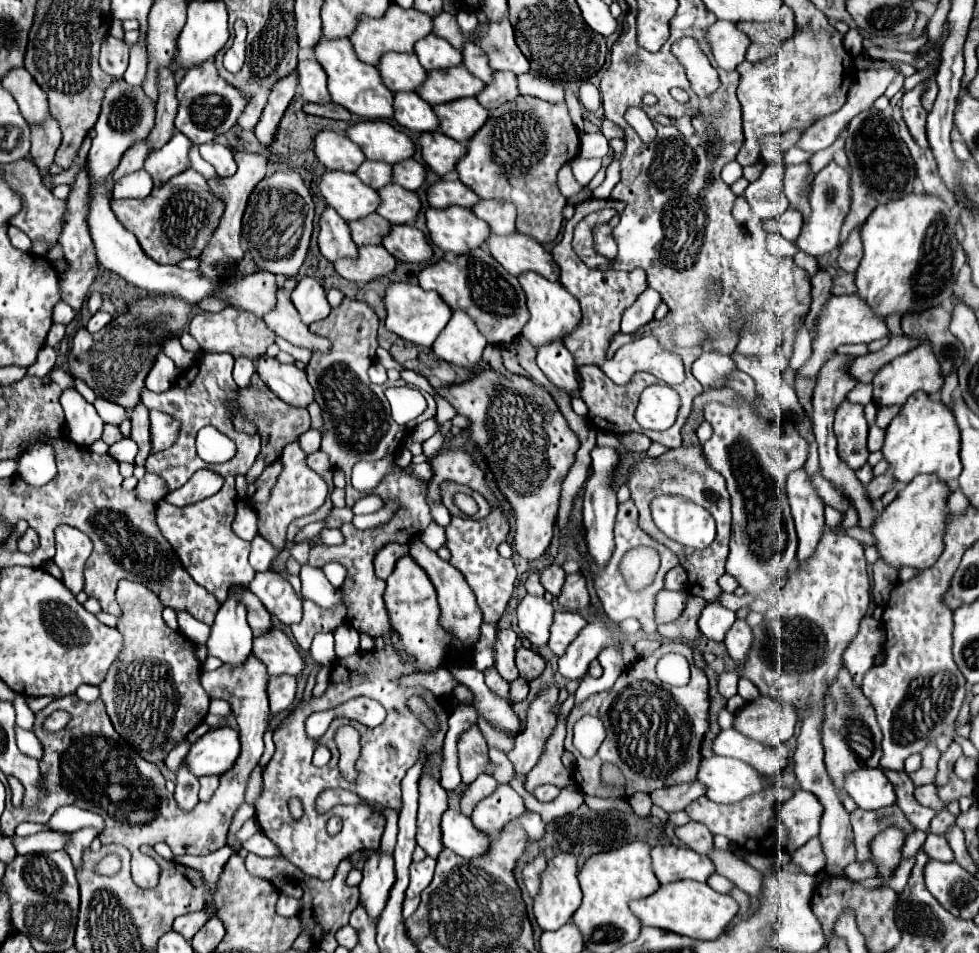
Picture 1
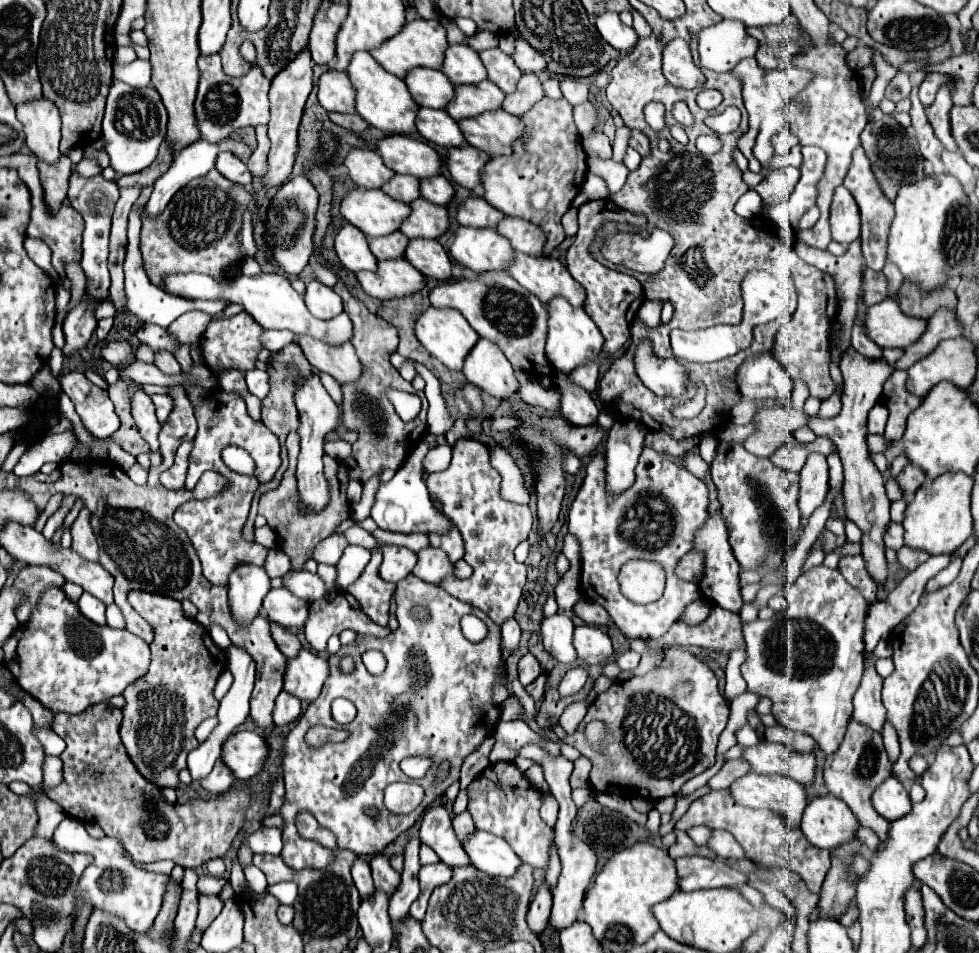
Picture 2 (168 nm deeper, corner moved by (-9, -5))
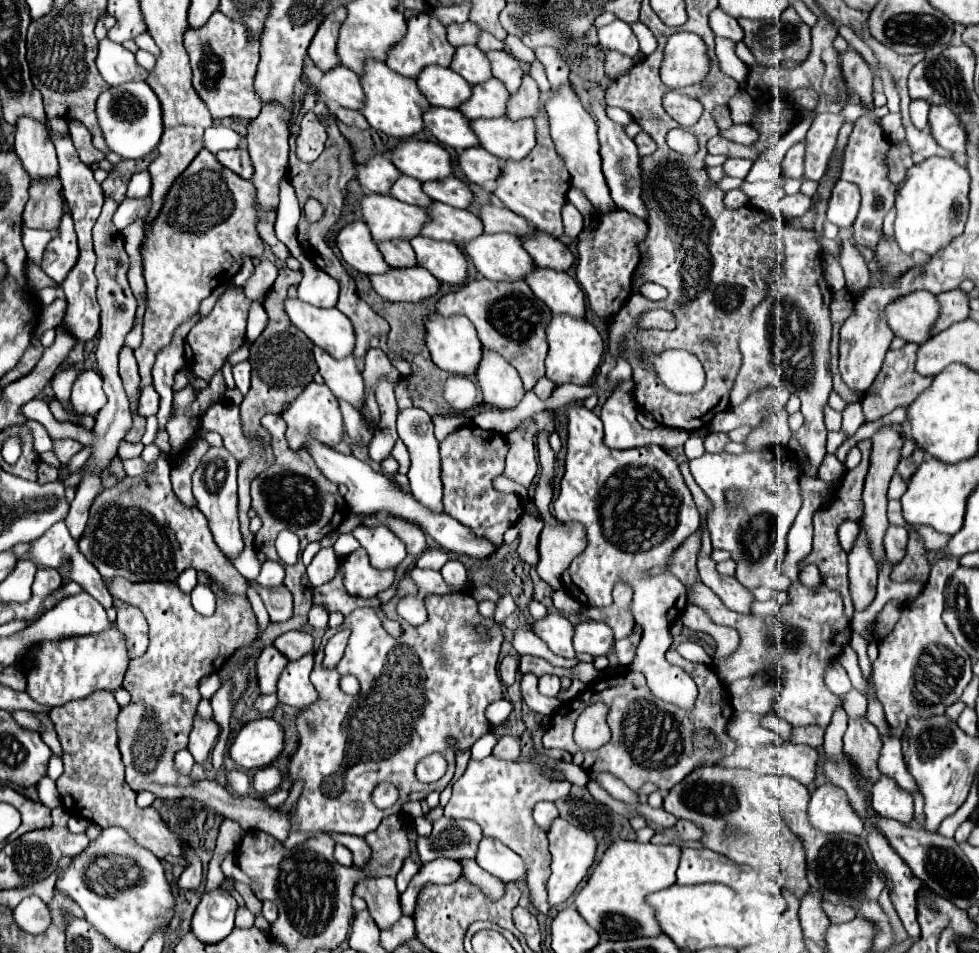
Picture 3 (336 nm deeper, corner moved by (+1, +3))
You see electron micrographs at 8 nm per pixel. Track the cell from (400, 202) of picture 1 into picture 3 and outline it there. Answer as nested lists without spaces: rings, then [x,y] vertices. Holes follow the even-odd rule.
[[[435,202],[433,208],[429,208],[429,214],[433,216],[433,220],[425,224],[425,228],[421,230],[421,236],[463,244],[465,240],[469,242],[483,234],[481,218],[469,210]]]

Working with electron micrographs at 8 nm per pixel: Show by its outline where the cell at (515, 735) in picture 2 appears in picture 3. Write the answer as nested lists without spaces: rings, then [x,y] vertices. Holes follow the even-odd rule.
[[[675,650],[667,652],[667,660],[675,666],[681,666],[695,682],[699,688],[699,696],[695,702],[693,710],[681,710],[673,704],[665,704],[657,698],[651,696],[645,684],[645,676],[641,672],[625,670],[619,674],[613,674],[609,678],[595,680],[587,684],[587,688],[575,698],[575,708],[573,700],[561,704],[557,714],[551,718],[549,730],[543,734],[543,746],[545,748],[561,748],[567,752],[579,752],[579,746],[573,742],[573,728],[577,716],[591,706],[593,702],[605,702],[609,704],[609,716],[607,724],[611,728],[611,740],[597,748],[597,750],[585,750],[583,756],[583,768],[587,772],[611,772],[615,778],[623,780],[631,790],[641,788],[645,782],[655,784],[659,790],[669,790],[673,784],[681,782],[693,768],[701,764],[717,764],[725,756],[729,756],[737,742],[733,742],[727,734],[727,722],[733,714],[731,706],[725,702],[725,692],[723,684],[717,676],[717,672],[707,666],[707,664],[697,664],[689,662],[683,656],[679,656]],[[699,728],[709,728],[715,732],[715,736],[721,742],[721,750],[709,752],[709,750],[697,750],[691,742],[691,736]]]

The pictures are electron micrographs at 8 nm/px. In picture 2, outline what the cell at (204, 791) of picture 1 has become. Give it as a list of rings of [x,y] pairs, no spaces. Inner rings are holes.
[[[217,760],[215,768],[213,768],[211,774],[203,780],[201,786],[203,786],[207,792],[211,792],[211,794],[223,794],[223,792],[227,792],[227,790],[233,786],[233,782],[235,782],[235,778],[231,776],[231,772],[227,772],[227,768],[223,768],[223,764],[219,764],[219,760]]]

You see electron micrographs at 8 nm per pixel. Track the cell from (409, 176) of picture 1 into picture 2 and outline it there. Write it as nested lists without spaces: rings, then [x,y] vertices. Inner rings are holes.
[[[439,174],[419,180],[419,192],[425,200],[441,206],[445,206],[453,198],[453,186]]]

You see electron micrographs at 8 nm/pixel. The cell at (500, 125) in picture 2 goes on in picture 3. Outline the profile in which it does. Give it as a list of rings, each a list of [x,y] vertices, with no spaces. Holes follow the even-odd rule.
[[[507,116],[471,122],[485,150],[503,160],[523,160],[535,146],[535,120],[509,120]]]

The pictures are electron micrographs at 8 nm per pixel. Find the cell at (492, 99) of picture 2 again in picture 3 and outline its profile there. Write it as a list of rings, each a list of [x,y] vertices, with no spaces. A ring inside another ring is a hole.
[[[497,78],[487,80],[485,84],[473,86],[473,96],[469,102],[461,104],[461,112],[469,120],[477,118],[501,118],[507,114],[507,102],[509,102],[509,92],[505,84]]]

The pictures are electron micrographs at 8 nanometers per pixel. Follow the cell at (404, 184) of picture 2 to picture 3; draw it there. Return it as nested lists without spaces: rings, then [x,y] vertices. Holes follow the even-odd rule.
[[[401,176],[401,178],[393,184],[391,196],[395,196],[395,198],[401,200],[401,202],[415,204],[415,206],[421,206],[421,208],[429,208],[429,206],[433,204],[433,198],[425,196],[423,184],[421,184],[419,180],[409,178],[409,176]]]

